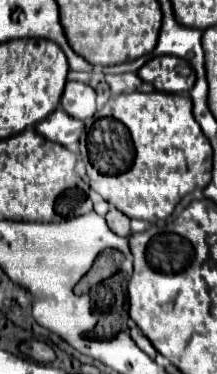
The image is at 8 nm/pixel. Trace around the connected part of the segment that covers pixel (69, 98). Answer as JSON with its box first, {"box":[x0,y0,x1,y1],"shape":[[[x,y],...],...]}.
{"box":[60,82,96,120],"shape":[[[66,82],[60,106],[76,120],[86,120],[96,112],[96,92],[82,82]]]}

